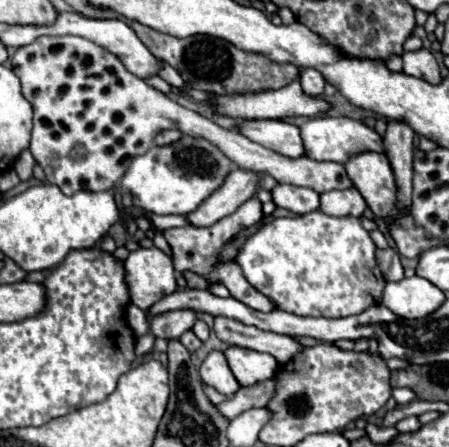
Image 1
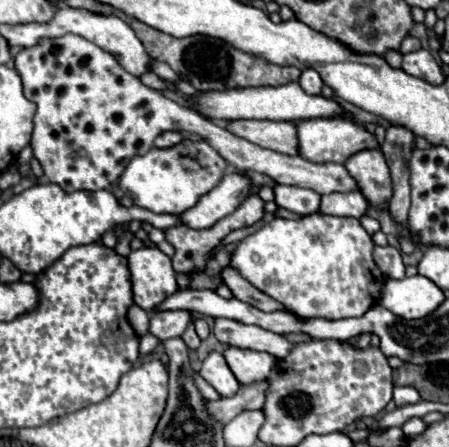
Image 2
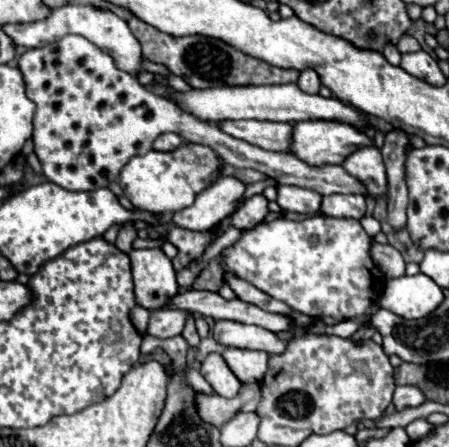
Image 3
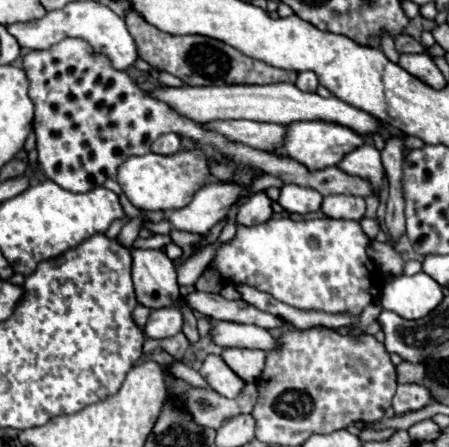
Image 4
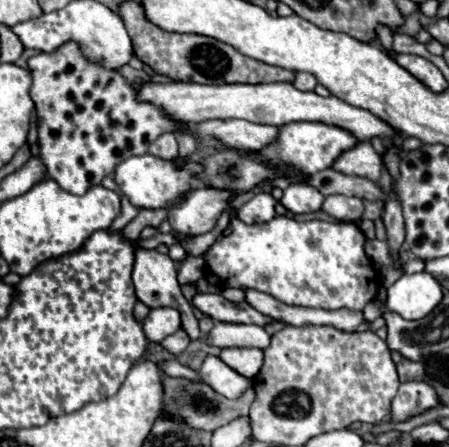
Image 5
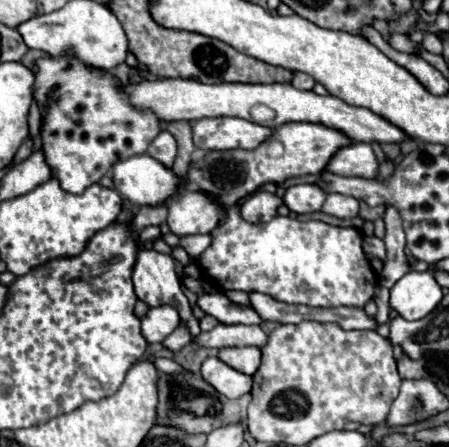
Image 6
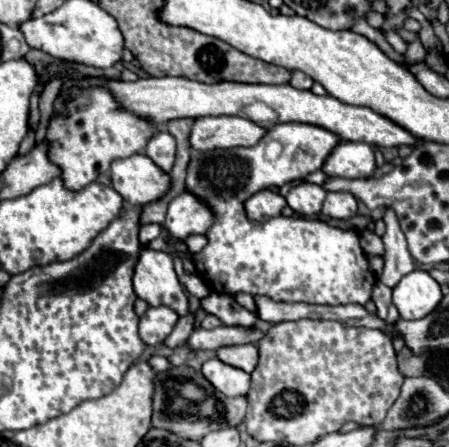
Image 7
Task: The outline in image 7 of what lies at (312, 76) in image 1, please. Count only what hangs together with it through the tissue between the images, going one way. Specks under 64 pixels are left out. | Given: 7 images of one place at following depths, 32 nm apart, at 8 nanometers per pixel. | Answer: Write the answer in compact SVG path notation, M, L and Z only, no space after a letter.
M292 72L290 84L292 84L294 88L298 88L298 90L310 90L312 84L314 84L314 80L312 80L308 74L304 74L304 72Z

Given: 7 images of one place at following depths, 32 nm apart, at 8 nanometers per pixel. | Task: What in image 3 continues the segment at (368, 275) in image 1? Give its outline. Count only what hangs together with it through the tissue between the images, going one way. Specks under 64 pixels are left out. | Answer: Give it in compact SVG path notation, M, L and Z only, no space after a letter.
M312 216L304 220L288 220L276 218L272 222L258 224L252 230L246 230L242 238L230 248L222 250L226 262L224 270L234 272L244 278L258 290L268 296L288 304L292 310L306 316L332 316L336 320L342 318L360 318L378 298L378 288L382 290L384 276L374 264L374 280L372 280L372 258L370 258L372 238L360 226L358 220L352 218L332 218L332 216Z

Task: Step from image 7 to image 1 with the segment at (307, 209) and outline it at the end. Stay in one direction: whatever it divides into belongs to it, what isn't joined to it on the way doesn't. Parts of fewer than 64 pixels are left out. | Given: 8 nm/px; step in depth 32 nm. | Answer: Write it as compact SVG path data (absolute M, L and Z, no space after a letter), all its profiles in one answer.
M276 184L272 190L272 202L278 208L286 208L294 214L304 214L312 212L318 208L318 192L312 188L302 188L302 186L292 186L292 184Z

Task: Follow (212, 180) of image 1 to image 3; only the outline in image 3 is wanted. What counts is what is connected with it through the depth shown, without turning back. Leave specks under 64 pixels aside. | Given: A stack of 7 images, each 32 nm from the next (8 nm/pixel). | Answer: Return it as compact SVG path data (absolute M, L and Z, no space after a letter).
M184 142L182 146L170 152L150 150L144 156L134 156L122 168L118 184L122 186L122 190L126 192L126 196L136 208L154 214L164 214L164 212L174 214L192 206L196 196L206 188L210 188L220 178L222 170L224 170L224 162L210 146Z

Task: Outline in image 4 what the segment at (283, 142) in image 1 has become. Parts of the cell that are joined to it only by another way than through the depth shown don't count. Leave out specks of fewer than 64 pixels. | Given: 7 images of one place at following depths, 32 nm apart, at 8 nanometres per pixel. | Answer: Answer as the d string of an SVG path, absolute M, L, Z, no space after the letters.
M218 120L204 124L210 130L224 134L234 142L248 144L260 150L276 150L284 144L286 126L282 124L264 124L254 120Z

